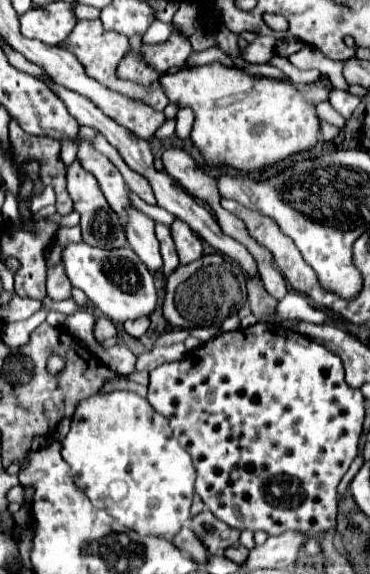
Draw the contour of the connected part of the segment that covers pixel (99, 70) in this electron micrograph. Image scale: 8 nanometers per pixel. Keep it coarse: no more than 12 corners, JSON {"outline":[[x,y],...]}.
{"outline":[[79,20],[63,48],[87,76],[127,98],[163,110],[159,82],[117,78],[129,48],[123,34],[99,20]]}

